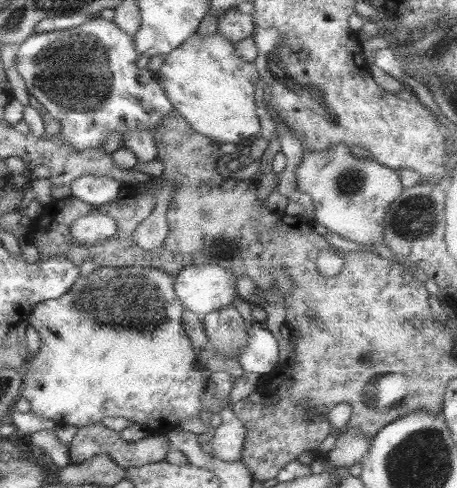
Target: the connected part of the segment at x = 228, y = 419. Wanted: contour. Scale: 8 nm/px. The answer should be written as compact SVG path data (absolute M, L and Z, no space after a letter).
M231 405L218 412L221 422L211 436L210 455L221 462L231 462L241 458L245 432L243 424L233 414Z

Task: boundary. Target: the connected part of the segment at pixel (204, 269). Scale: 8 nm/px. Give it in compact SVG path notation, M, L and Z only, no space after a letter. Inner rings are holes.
M195 264L184 266L172 278L174 296L181 302L185 311L192 312L200 321L207 313L231 305L231 300L237 297L234 287L235 278L221 266L215 264Z

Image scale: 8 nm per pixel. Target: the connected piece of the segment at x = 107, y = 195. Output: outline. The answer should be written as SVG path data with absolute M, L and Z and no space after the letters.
M80 175L71 185L77 200L87 206L99 207L112 202L121 184L105 176Z

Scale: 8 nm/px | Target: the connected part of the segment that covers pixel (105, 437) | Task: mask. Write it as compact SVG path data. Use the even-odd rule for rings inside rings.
M100 423L79 428L67 448L69 465L81 464L84 460L89 460L97 454L107 454L115 464L119 465L119 468L127 469L163 461L170 446L163 433L152 432L139 440L127 442L121 439L117 432L108 430Z

